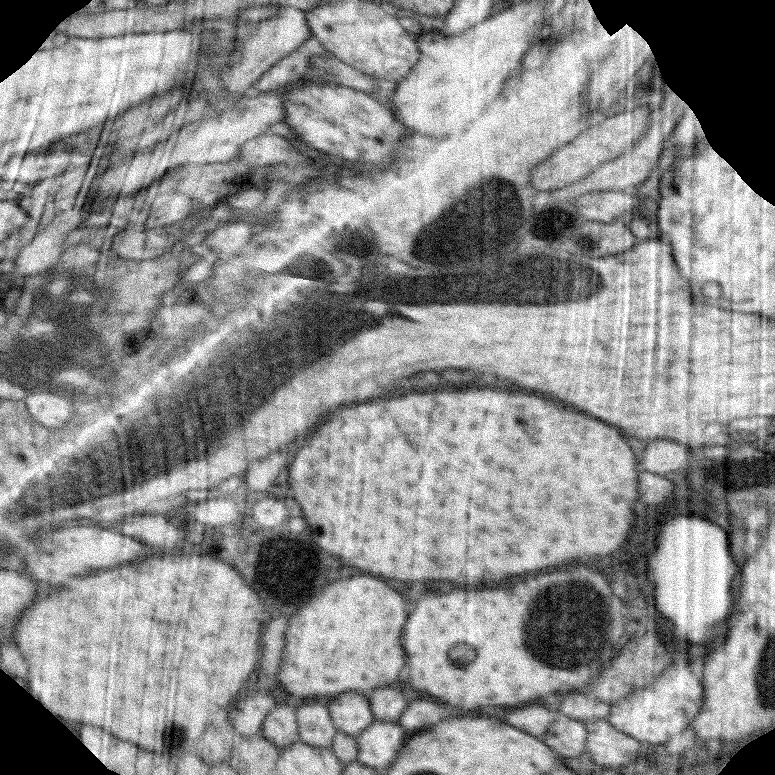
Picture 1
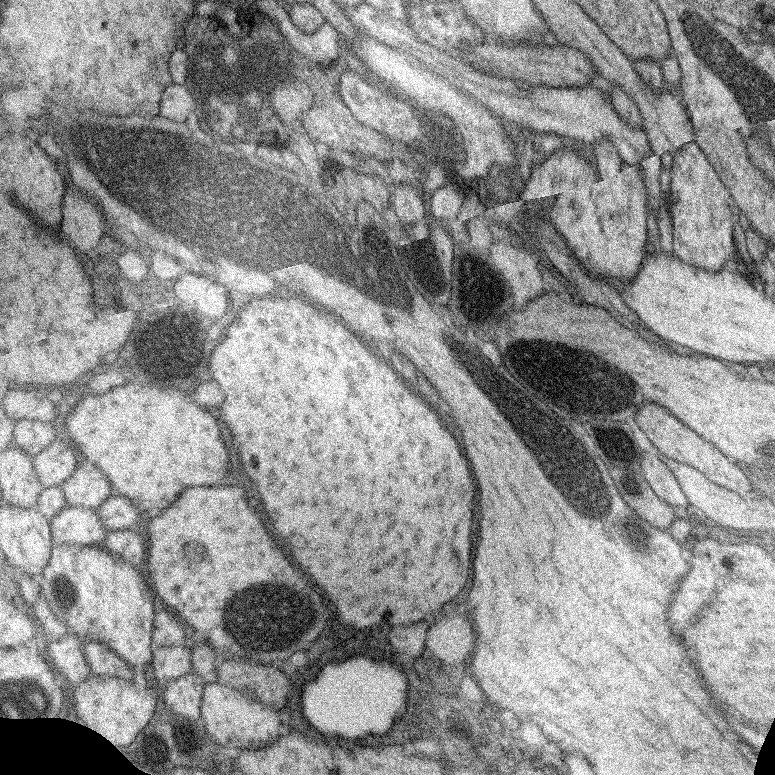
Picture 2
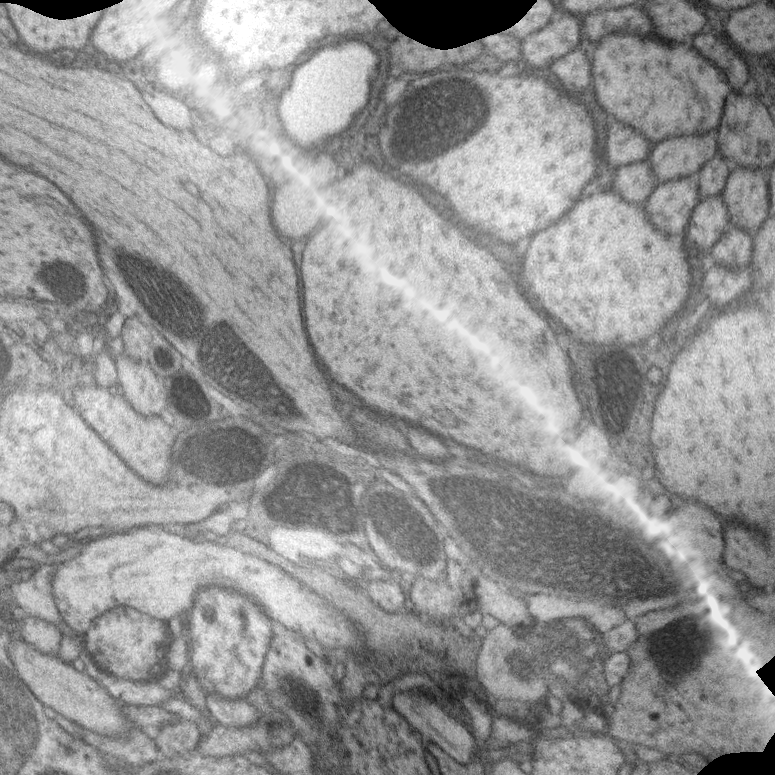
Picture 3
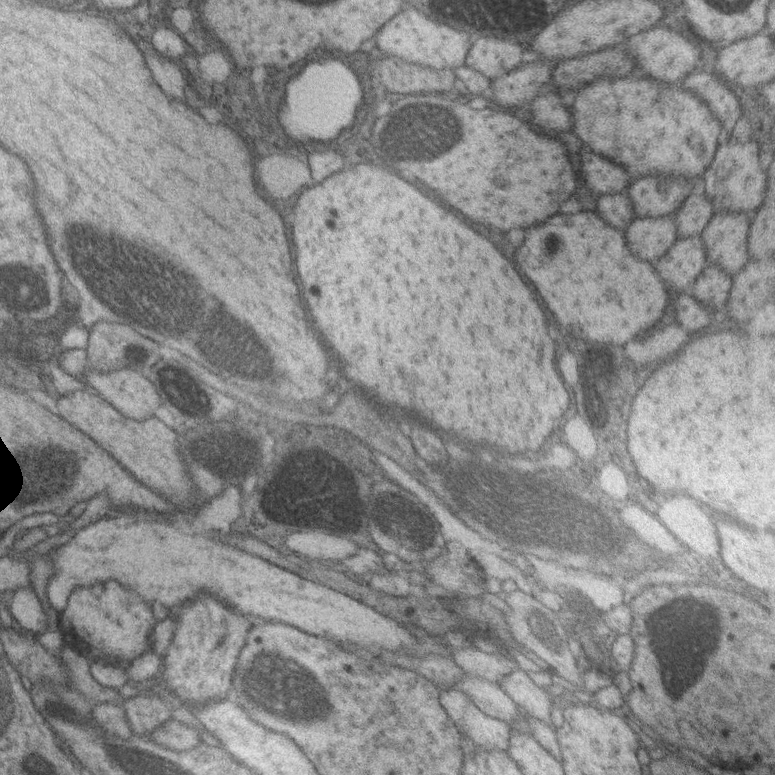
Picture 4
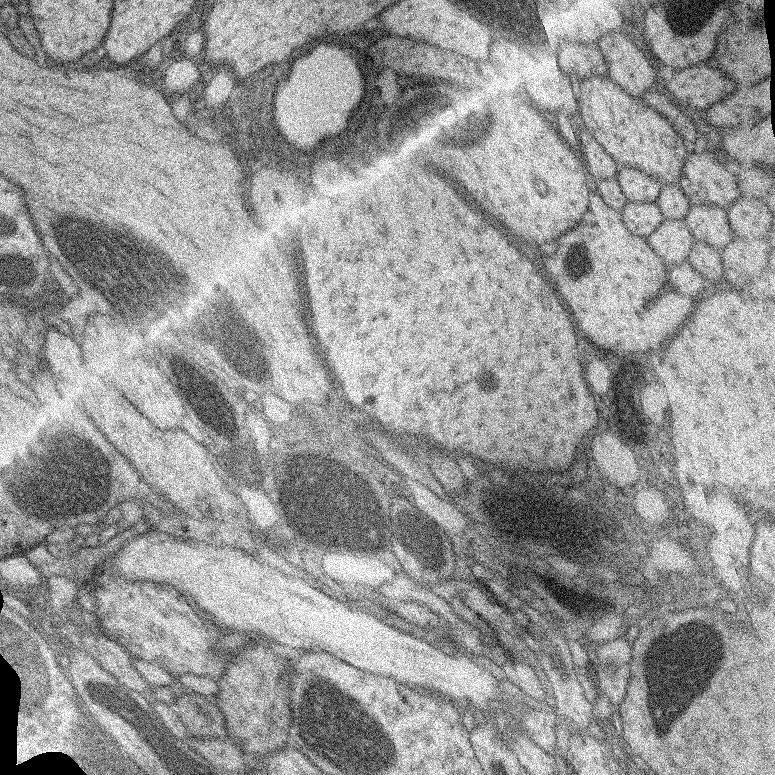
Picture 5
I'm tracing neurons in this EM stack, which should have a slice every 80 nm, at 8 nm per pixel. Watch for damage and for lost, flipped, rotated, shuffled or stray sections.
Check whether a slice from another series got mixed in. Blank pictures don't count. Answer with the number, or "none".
none

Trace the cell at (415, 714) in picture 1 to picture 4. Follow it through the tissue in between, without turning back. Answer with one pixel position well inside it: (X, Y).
(604, 178)

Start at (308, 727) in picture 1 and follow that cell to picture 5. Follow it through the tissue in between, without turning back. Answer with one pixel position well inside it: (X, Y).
(672, 242)

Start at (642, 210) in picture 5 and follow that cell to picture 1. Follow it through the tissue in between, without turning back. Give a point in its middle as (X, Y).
(350, 713)

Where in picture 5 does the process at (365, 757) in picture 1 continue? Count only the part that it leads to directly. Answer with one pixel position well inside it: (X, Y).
(637, 187)

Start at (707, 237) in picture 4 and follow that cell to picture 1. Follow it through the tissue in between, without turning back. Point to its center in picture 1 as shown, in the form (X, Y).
(302, 765)

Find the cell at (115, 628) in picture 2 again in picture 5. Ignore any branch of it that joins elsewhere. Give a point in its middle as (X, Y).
(633, 134)

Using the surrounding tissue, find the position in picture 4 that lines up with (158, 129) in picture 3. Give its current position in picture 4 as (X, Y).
(148, 84)

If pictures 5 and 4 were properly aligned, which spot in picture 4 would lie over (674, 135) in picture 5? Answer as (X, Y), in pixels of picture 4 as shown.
(709, 131)

